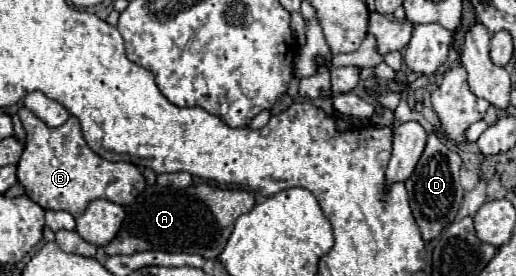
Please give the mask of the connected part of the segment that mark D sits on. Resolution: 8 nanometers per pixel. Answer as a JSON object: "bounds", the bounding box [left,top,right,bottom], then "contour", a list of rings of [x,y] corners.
{"bounds":[405,134,463,242],"contour":[[[431,134],[425,146],[423,156],[419,158],[413,176],[405,182],[413,218],[421,230],[421,236],[425,242],[433,240],[439,236],[439,232],[449,226],[459,210],[459,204],[463,200],[463,188],[459,184],[459,168],[461,168],[461,158],[457,152],[449,150],[437,134]]]}

